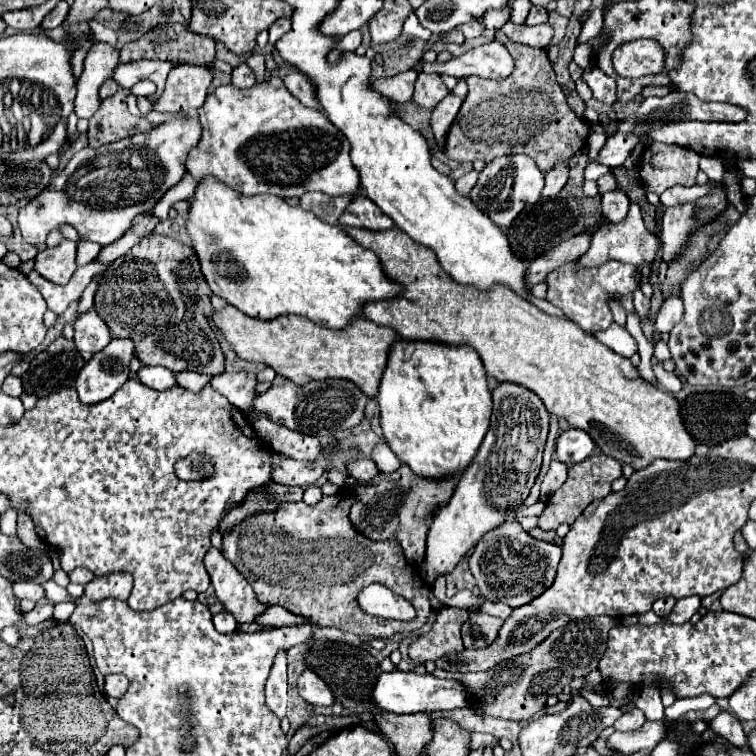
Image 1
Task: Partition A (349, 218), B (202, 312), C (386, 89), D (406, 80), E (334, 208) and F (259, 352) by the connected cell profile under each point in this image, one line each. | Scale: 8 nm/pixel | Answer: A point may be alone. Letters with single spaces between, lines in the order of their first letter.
A
B
C D
E
F

